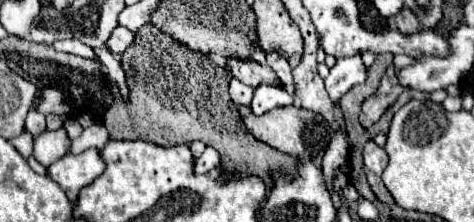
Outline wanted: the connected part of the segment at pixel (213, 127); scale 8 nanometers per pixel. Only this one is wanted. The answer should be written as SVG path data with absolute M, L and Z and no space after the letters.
M147 23L135 33L135 41L121 55L121 67L127 77L129 101L125 103L119 89L109 81L113 105L109 107L109 115L103 117L109 139L143 139L157 145L187 145L199 139L221 153L221 179L227 179L233 171L259 175L265 179L268 190L274 184L273 175L277 171L289 177L297 175L297 157L271 149L245 129L237 107L231 105L227 97L229 79L225 69L215 65L207 55L179 45L163 31L155 29L155 25Z

